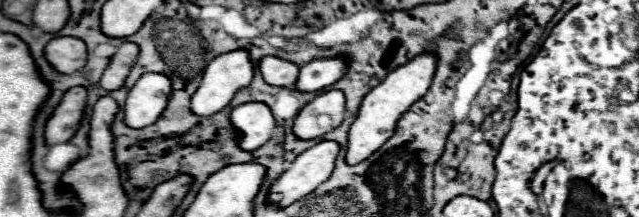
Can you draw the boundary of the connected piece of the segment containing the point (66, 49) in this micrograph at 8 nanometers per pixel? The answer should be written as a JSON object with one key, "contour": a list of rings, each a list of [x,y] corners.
{"contour":[[[54,37],[44,47],[44,57],[58,73],[68,75],[84,67],[88,53],[84,41],[76,41],[76,37]]]}

